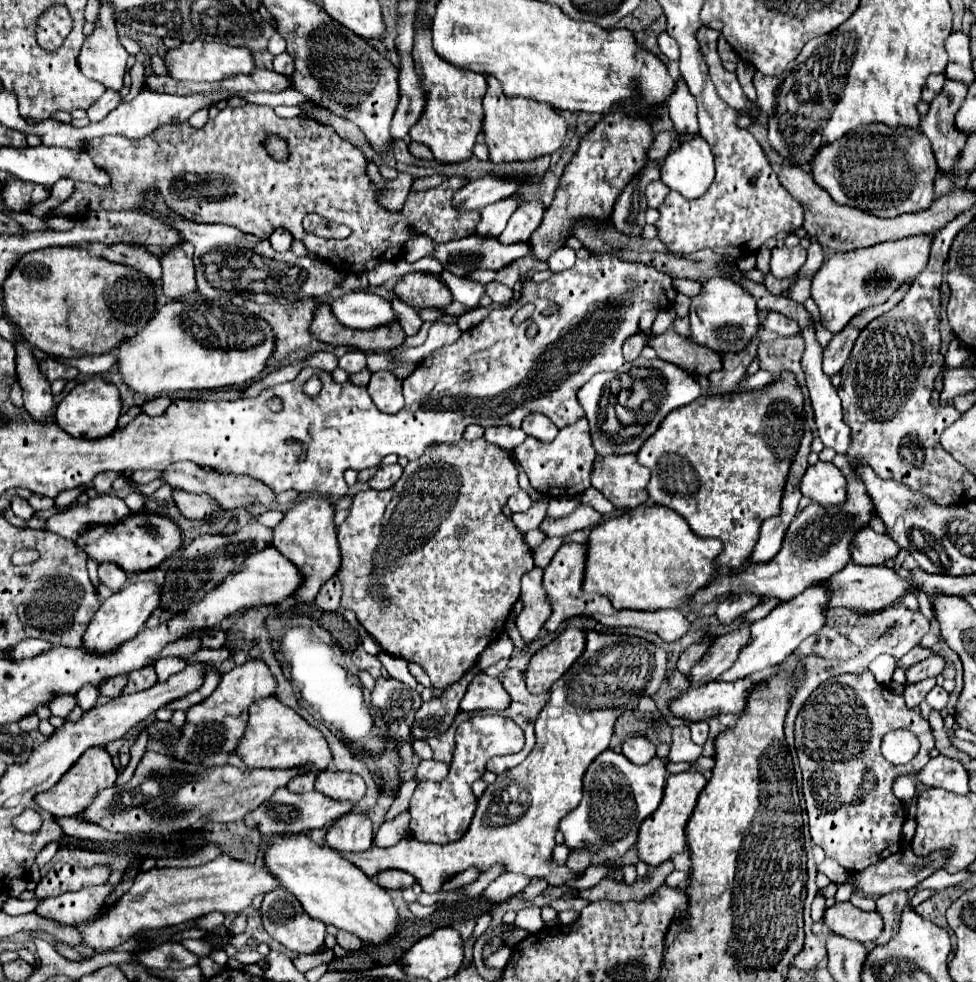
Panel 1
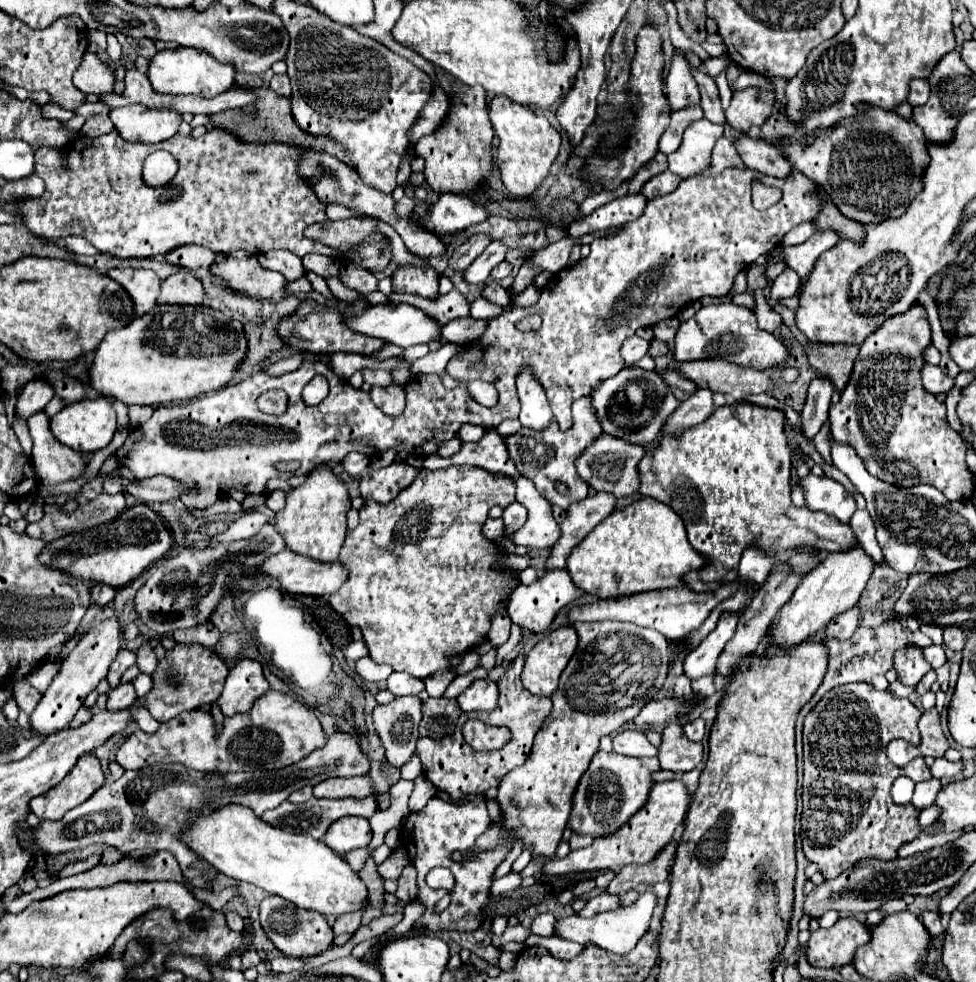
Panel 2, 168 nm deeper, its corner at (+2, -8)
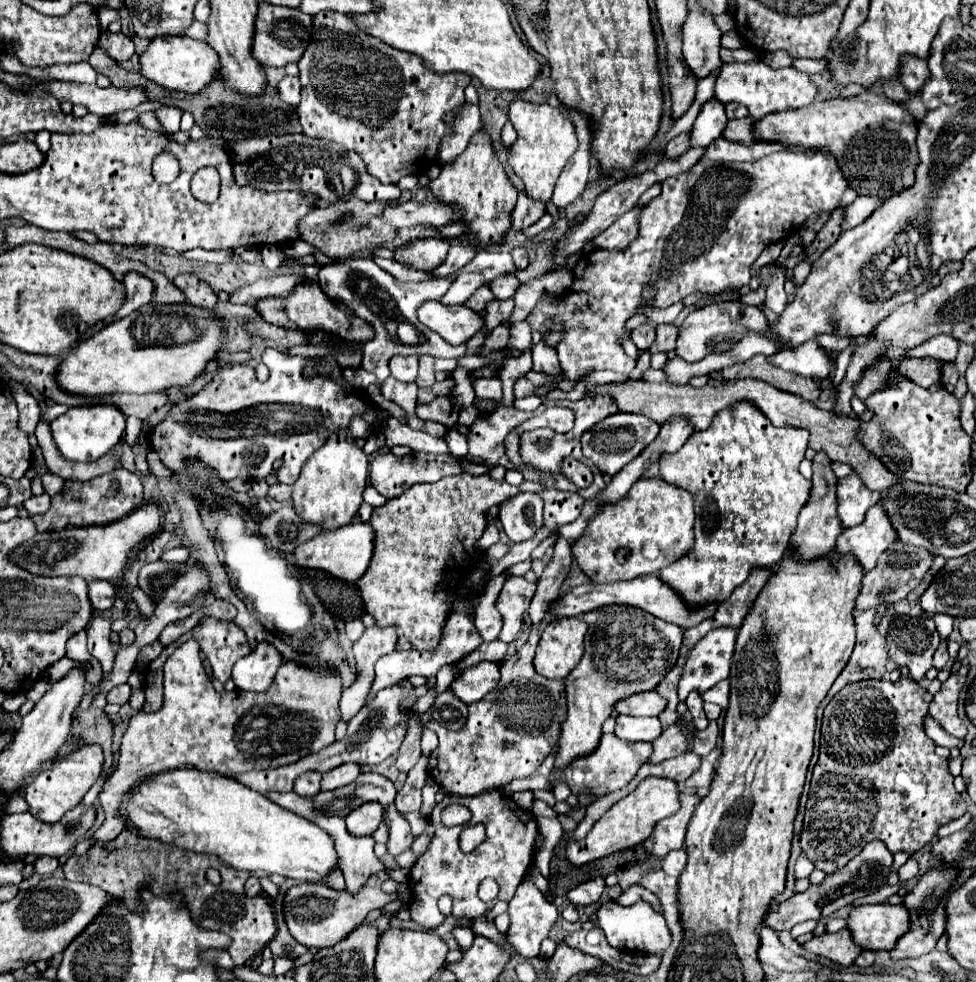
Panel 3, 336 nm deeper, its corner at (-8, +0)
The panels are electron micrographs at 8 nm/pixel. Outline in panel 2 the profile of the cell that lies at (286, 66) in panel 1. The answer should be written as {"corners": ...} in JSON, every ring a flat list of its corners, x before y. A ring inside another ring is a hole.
{"corners":[[279,74,279,76,273,76,271,78,271,90,279,96,285,96,289,98,291,96,291,84,289,84,289,76,287,74]]}

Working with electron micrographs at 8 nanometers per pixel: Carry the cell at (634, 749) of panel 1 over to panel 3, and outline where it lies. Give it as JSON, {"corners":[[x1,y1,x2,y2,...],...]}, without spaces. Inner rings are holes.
{"corners":[[617,714,617,724,615,724,615,734,621,740,643,740,643,742,653,742,663,730,659,724,659,718,633,718,633,716,623,716]]}

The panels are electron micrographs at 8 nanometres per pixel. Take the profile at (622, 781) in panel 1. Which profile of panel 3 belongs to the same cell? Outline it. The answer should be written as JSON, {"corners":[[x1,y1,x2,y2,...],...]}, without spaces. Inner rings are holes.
{"corners":[[603,734,595,752,587,756,579,756,571,764,567,764,567,768,563,770,565,782,573,794,593,792,595,788,595,794,603,796,627,786,627,782,637,774,637,770,647,762,649,756,651,756,649,742,627,742,627,740,619,740,615,734]]}

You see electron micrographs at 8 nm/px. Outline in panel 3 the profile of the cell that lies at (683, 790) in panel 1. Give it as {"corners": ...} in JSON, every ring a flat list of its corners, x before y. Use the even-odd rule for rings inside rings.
{"corners":[[647,776,631,794,615,802,587,832,583,840,569,840,567,842,567,860,575,866,599,860,619,850,633,848,641,844,645,838,651,836,655,824,665,816,673,816,679,810,679,788,673,780]]}

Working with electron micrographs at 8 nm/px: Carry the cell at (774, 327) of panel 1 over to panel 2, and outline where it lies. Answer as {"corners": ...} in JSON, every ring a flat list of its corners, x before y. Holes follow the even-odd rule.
{"corners":[[757,290,757,306,755,306,755,316,759,322,761,330,767,332,775,332,781,326,781,316,777,312,771,310,771,306,767,304,767,298,763,296,761,290]]}

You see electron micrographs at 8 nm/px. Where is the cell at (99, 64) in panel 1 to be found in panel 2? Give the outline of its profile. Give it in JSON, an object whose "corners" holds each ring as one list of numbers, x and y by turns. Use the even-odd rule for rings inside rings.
{"corners":[[85,52,81,66,73,74,73,84,87,94,105,94,115,88,115,70,111,70,97,54]]}

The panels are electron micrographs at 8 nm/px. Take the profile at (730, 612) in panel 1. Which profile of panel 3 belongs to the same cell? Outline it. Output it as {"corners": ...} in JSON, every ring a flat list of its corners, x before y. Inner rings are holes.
{"corners":[[715,628,695,644,695,648,689,652,691,656,683,666,683,674,677,686,681,702,685,702,691,690,703,694,729,676,735,636,737,634,733,628]]}

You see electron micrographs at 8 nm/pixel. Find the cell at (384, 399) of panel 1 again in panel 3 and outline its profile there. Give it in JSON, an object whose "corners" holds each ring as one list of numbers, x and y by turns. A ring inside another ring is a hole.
{"corners":[[389,376,381,384,381,394,383,394,383,398,387,398,387,400,395,402,397,406,401,406,405,412,415,412,417,384,405,384,405,382,399,382,393,376]]}

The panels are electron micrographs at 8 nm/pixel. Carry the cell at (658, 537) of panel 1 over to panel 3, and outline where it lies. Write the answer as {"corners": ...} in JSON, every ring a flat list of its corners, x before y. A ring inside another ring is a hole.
{"corners":[[645,476,639,478,621,500,601,504,593,520,587,522,583,536,573,544,573,556,577,558,579,568,597,584,657,574,661,568,689,552,693,552,693,496,679,486,667,484,663,478]]}

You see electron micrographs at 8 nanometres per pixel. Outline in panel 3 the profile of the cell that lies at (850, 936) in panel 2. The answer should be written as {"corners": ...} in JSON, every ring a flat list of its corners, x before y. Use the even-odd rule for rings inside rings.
{"corners":[[845,928,837,934,825,932,823,936,817,936,809,942,805,942,803,948,811,954,823,956,841,966,851,966,855,962,855,958,861,954,861,948,851,940,849,930,845,930]]}

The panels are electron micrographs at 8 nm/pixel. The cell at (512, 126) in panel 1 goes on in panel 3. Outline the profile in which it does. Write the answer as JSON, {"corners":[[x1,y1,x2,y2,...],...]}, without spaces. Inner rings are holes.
{"corners":[[515,100,511,104,509,120,515,126,519,138,509,148,507,162,513,168,513,172,523,180,529,198,539,202,549,202,559,174,563,172,567,160,575,154,579,146,575,136,575,126,571,118,559,112,559,108,553,108,549,104,531,104,523,100]]}

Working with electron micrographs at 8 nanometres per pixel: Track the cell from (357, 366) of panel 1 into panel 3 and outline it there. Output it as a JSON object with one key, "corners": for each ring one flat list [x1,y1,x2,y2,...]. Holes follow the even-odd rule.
{"corners":[[393,356,389,360,391,374,401,382,415,382,417,380,417,356]]}

